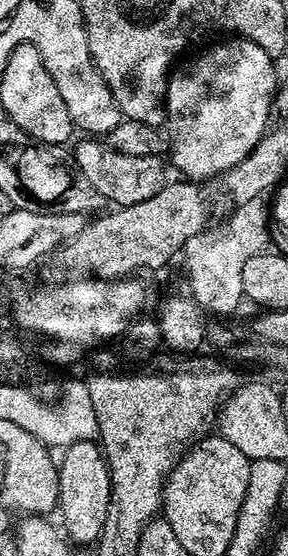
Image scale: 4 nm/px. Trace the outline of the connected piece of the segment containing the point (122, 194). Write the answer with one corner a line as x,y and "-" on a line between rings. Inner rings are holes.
85,138
78,148
75,148
77,165
83,170
87,182
103,194
110,205
126,208
135,206
135,202
144,202
146,198
155,198
159,190
167,183
165,168
161,156
128,156
119,154
109,147
108,143
97,138

